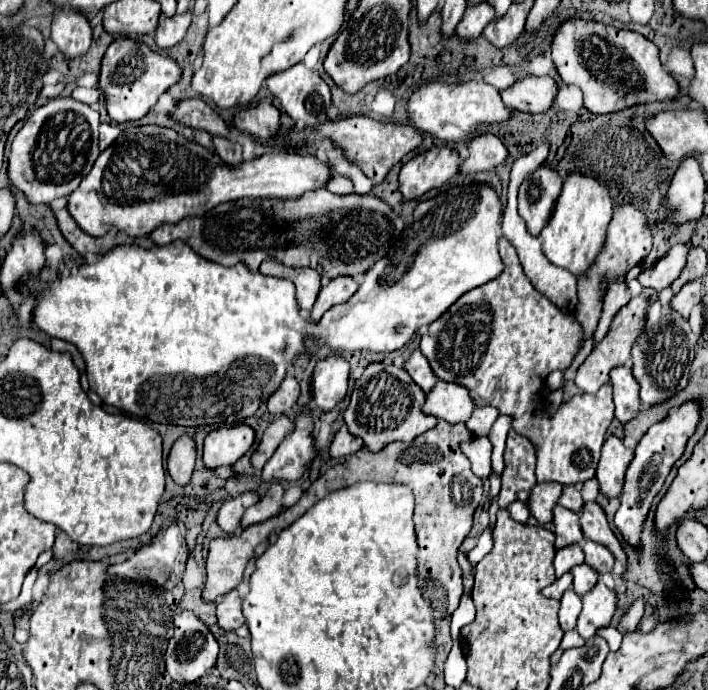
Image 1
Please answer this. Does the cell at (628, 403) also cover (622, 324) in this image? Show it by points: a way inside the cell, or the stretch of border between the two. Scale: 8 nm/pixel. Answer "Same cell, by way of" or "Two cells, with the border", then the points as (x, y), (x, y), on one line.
Two cells, with the border (610, 382), (611, 371), (615, 370), (617, 367), (620, 367), (621, 365), (626, 365), (628, 362), (631, 361)

